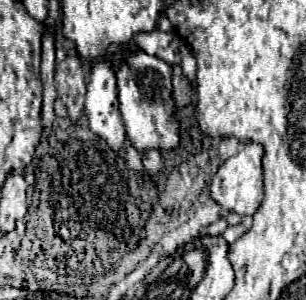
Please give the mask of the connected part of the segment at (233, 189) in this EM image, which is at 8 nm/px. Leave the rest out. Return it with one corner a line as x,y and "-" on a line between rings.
246,144
246,148
242,148
238,154
230,156
220,168
218,172
214,174
212,178
212,184
210,184
210,194
212,198
222,206
226,208
228,212
236,212
240,216
252,216
260,202
262,202
262,196
264,196
264,186
262,186
262,156
264,156
264,150
260,144

